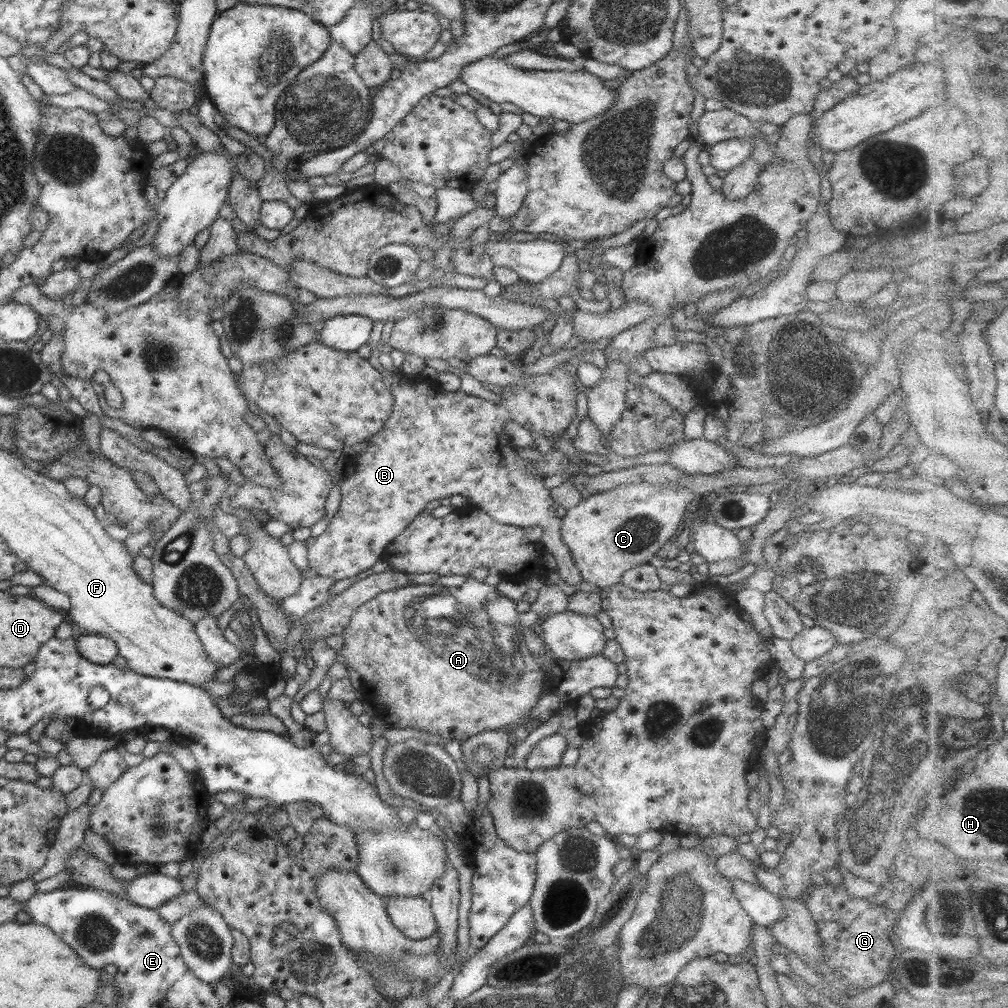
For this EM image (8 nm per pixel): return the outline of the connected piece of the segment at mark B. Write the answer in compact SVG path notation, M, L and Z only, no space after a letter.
M561 364L549 373L531 375L523 387L519 385L503 387L497 404L467 395L460 389L456 392L445 392L435 379L430 378L413 380L398 386L390 385L392 406L389 418L379 433L365 441L363 454L345 459L338 509L322 534L315 538L309 537L305 541L310 573L329 576L335 581L356 576L383 558L385 548L425 509L427 502L459 494L465 496L480 511L499 524L520 527L523 530L531 526L541 528L539 546L543 552L555 559L556 572L560 579L575 589L583 579L573 563L569 550L563 545L559 533L560 518L555 515L555 503L549 496L549 489L545 489L540 476L530 474L532 472L528 470L530 461L523 460L517 455L516 448L504 430L506 423L511 422L540 439L563 433L571 424L573 414L576 414L575 390L573 377Z

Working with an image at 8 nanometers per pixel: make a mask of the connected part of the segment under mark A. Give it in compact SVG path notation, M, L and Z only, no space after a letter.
M473 578L466 579L457 587L447 587L433 582L431 585L413 584L403 588L391 589L376 594L371 600L364 602L355 609L347 626L343 627L340 636L343 639L341 649L336 651L335 662L351 668L360 677L361 690L369 702L373 704L374 714L385 722L386 726L394 728L413 728L428 733L437 734L443 738L465 740L483 730L501 730L506 724L519 726L531 722L535 718L530 715L531 708L535 707L542 692L541 666L533 660L523 640L517 620L518 612L515 611L515 602L505 598L493 585L478 582Z

